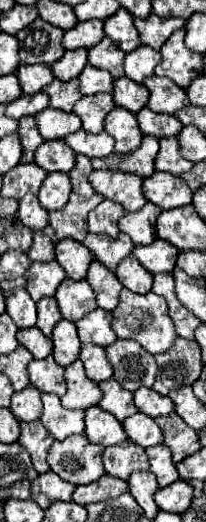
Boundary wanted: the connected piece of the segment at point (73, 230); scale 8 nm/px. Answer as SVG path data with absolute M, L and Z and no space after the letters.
M73 193L69 197L69 203L63 209L51 211L49 225L55 231L55 241L67 239L67 237L83 241L87 235L87 223L85 223L87 213L101 201L103 201L103 197L99 193L95 193L91 199L85 199L85 197Z

